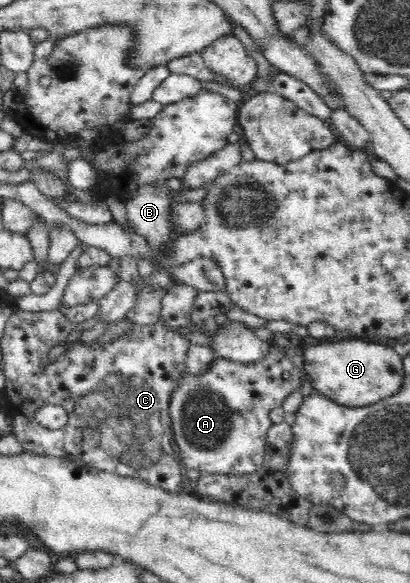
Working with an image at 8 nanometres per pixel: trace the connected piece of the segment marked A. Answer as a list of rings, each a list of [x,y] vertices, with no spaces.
[[[272,344],[267,357],[257,363],[237,363],[217,356],[203,375],[185,372],[179,387],[171,395],[169,405],[181,463],[187,469],[226,475],[246,475],[259,470],[266,456],[266,437],[274,425],[269,413],[271,409],[281,407],[286,397],[303,387],[303,374],[303,370],[295,367],[285,350],[276,344]]]

